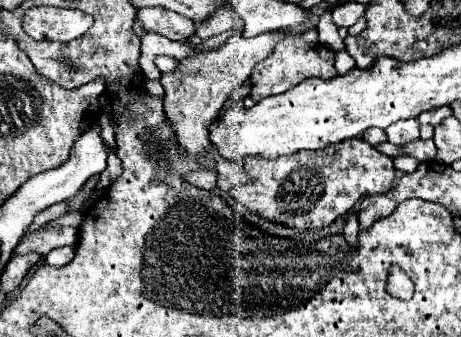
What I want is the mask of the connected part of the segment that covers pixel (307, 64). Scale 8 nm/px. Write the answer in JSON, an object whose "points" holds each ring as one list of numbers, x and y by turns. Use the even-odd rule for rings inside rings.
{"points":[[285,38,281,40,275,50,271,52,271,56,267,56,265,62,259,62,253,72,251,72,251,98,253,100,261,100,273,94,281,94,287,92,289,88,295,88,301,80,317,76,317,78,333,78,337,72,333,68,333,54,329,52,329,48,321,46,321,44,305,44,299,38]]}

